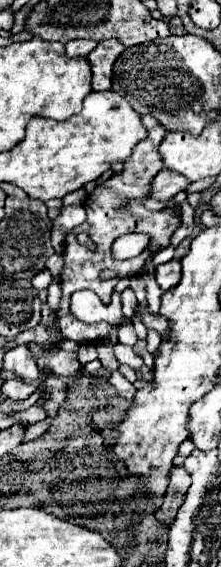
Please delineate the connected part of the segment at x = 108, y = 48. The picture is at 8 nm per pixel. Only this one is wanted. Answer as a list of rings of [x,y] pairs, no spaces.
[[[105,39],[87,55],[87,59],[91,63],[91,71],[93,71],[93,89],[95,91],[111,89],[113,63],[123,53],[123,49],[125,47],[117,39]]]

